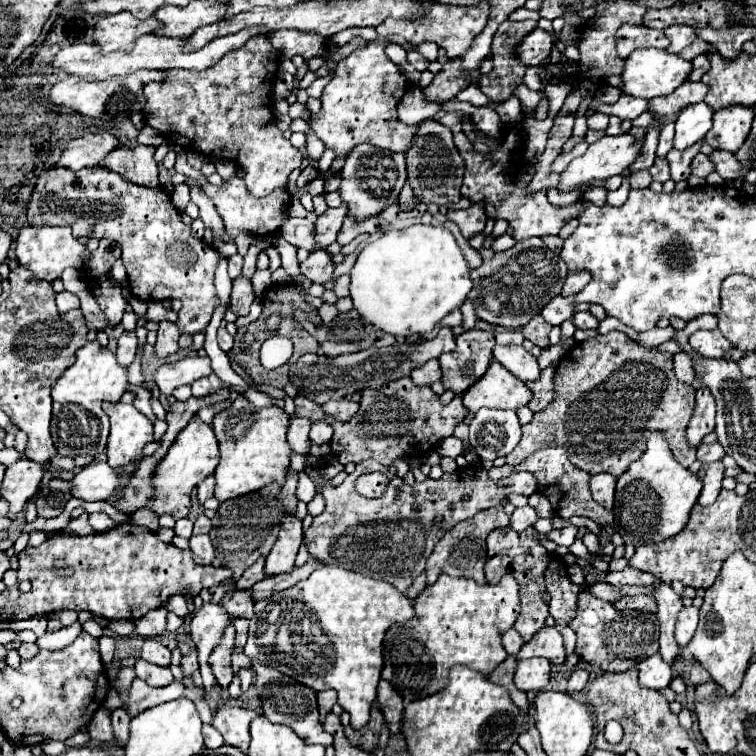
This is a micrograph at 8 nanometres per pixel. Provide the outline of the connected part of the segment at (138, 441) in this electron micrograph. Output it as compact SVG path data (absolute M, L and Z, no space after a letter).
M104 402L104 412L110 418L108 464L124 468L142 456L142 448L154 440L152 422L132 404Z

